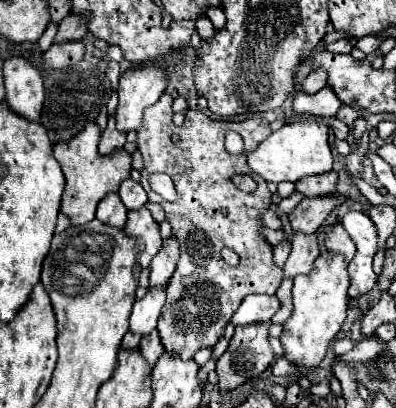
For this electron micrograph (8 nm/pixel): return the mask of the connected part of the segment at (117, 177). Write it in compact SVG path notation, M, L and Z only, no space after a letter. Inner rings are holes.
M91 123L73 137L73 141L59 141L53 145L55 159L59 161L65 175L65 191L61 199L61 213L65 213L73 225L83 225L95 219L97 203L111 191L119 189L119 183L129 177L131 171L131 155L125 149L117 149L117 153L109 153L109 157L101 155L99 145L99 125Z

